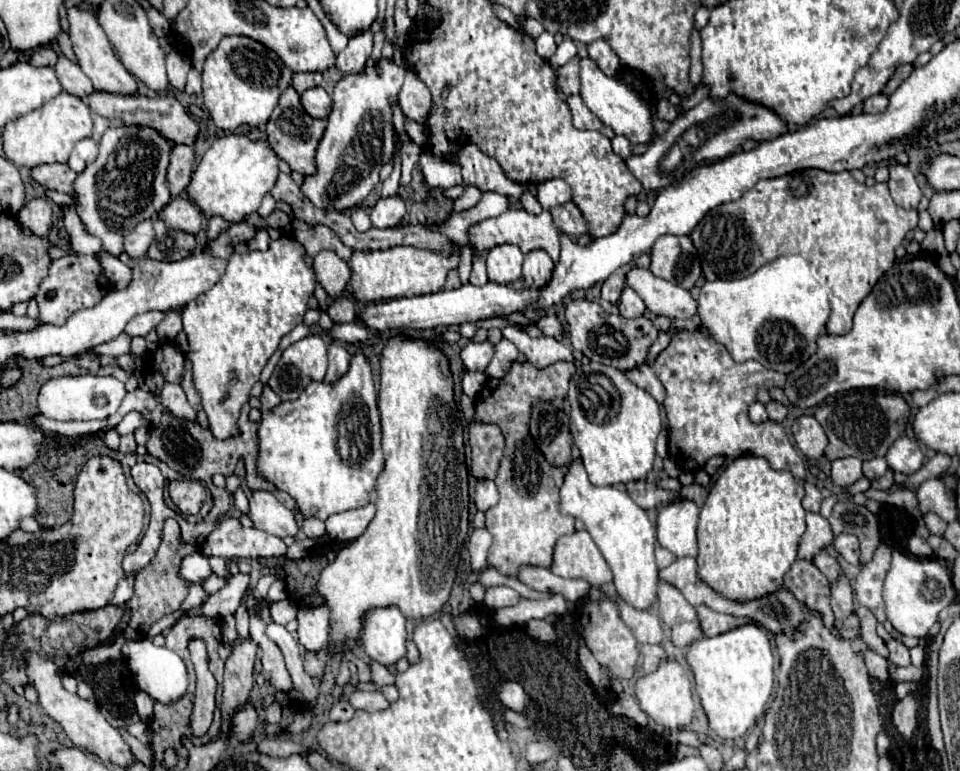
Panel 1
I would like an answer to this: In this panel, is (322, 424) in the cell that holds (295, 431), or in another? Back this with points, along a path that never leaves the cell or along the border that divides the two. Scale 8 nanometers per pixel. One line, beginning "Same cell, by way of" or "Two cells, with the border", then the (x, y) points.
Same cell, by way of (297, 436)

